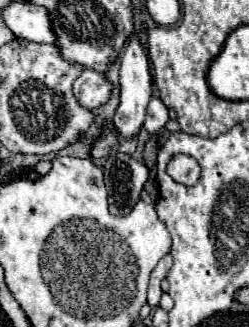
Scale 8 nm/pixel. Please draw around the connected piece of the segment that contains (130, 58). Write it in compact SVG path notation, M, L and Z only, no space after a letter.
M137 33L127 37L127 47L121 55L121 103L113 117L121 135L133 137L139 133L145 121L147 103L151 99L151 73L149 59L143 53Z

